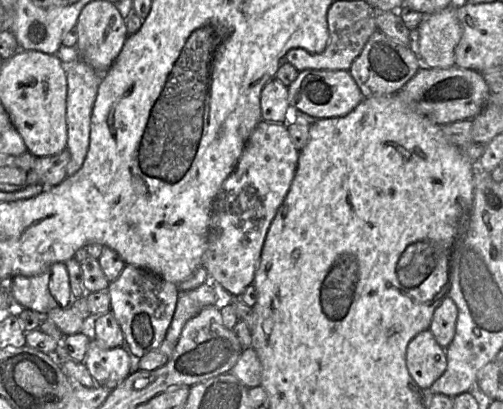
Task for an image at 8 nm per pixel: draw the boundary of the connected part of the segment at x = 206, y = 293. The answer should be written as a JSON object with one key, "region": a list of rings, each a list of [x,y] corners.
{"region":[[[211,281],[192,290],[179,291],[176,309],[165,339],[177,343],[187,321],[199,314],[203,308],[211,305],[219,307],[220,303],[230,303],[234,298],[236,297],[220,291]]]}

